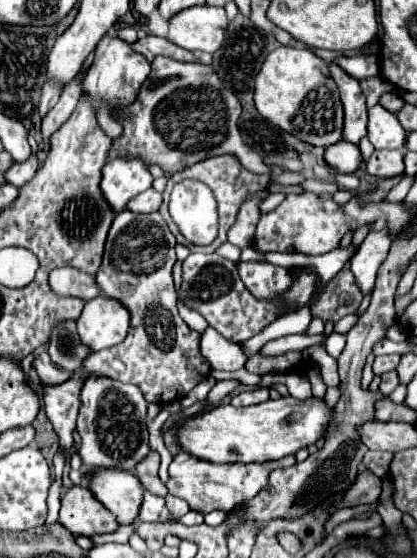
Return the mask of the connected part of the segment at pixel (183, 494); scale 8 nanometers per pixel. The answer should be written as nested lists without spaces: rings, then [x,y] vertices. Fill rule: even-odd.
[[[181,449],[169,465],[171,479],[167,483],[167,489],[171,495],[187,501],[193,511],[199,511],[203,515],[215,509],[229,513],[239,503],[253,499],[267,485],[269,473],[273,469],[291,467],[291,465],[295,465],[293,455],[287,455],[285,459],[277,459],[273,463],[209,463]]]

